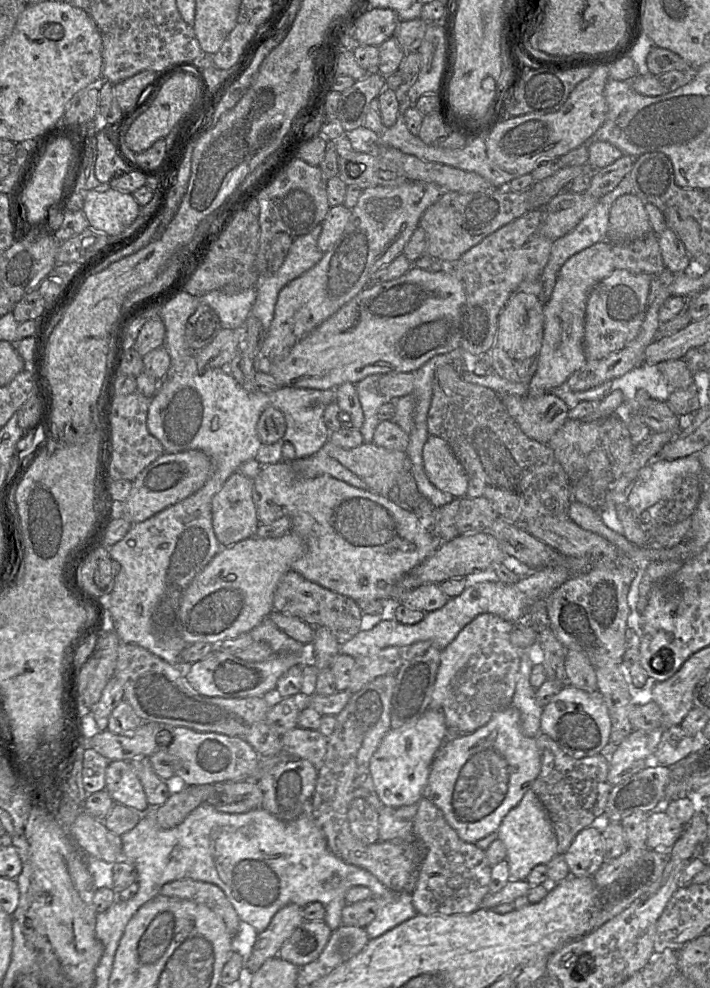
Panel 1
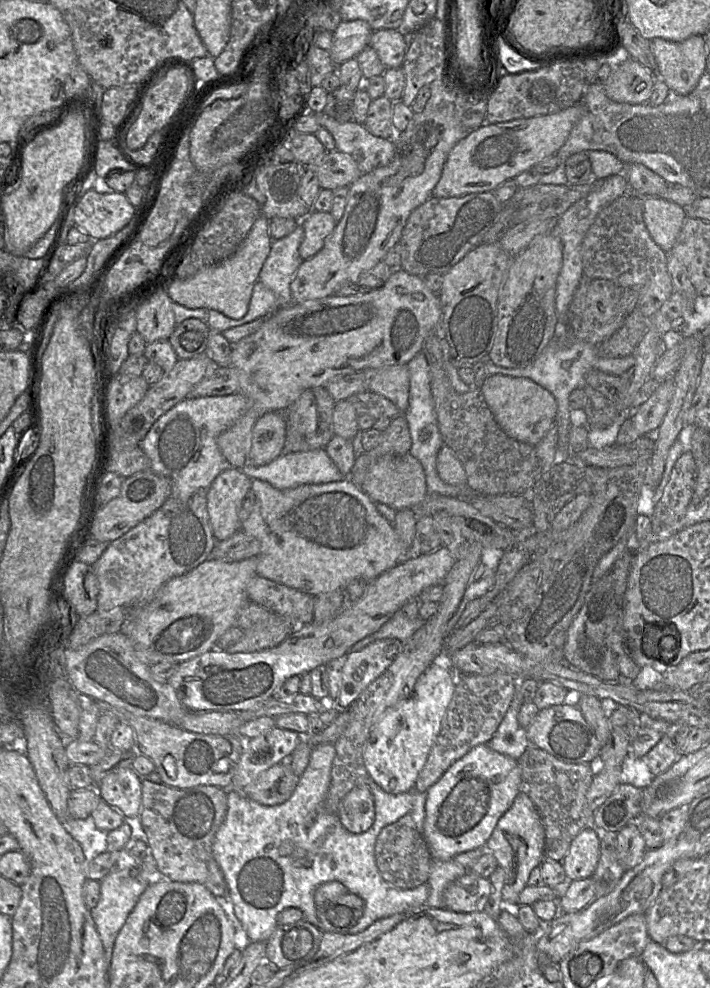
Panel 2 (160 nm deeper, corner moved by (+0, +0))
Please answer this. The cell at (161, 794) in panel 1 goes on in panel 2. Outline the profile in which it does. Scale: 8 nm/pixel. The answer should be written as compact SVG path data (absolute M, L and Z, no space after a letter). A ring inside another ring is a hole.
M144 777L141 787L141 826L162 876L175 882L199 883L215 897L228 898L227 884L213 856L215 835L227 813L227 791L209 785L176 788Z

